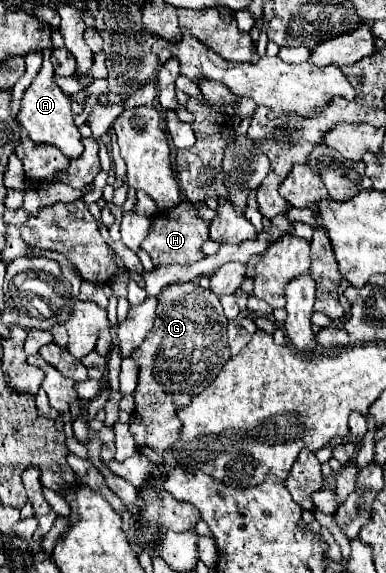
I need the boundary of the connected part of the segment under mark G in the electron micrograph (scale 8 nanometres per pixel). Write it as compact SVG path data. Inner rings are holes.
M194 282L170 284L158 294L154 326L132 352L132 358L138 364L138 386L132 394L136 410L130 432L134 436L136 450L152 462L160 464L164 450L180 438L182 424L176 410L190 404L190 400L200 394L230 360L226 322L218 296Z

